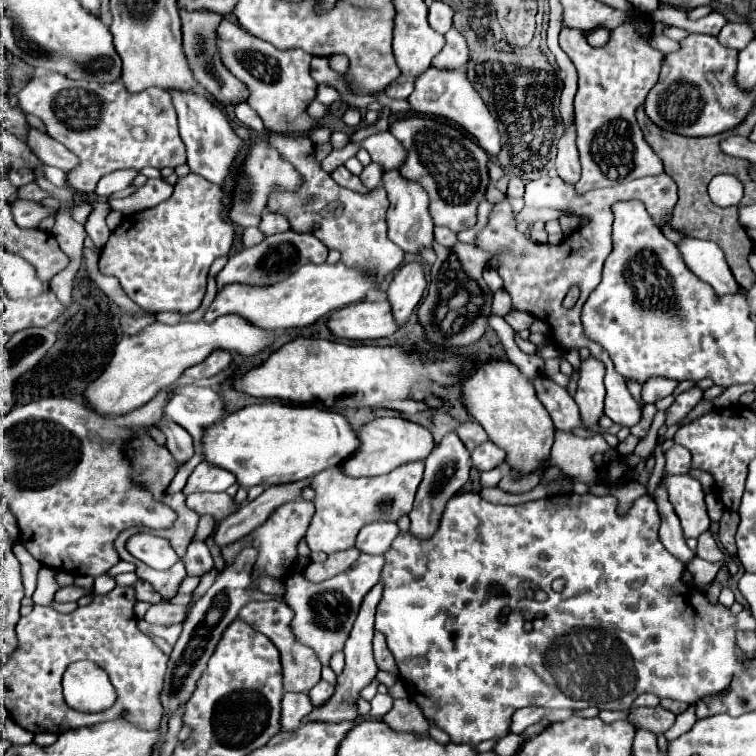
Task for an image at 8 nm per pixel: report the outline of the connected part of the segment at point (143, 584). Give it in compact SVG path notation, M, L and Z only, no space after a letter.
M139 579L139 581L133 585L133 589L135 589L135 595L137 595L139 601L157 603L157 601L161 599L161 595L159 595L157 591L153 591L153 587L151 587L147 581L141 581L141 579Z

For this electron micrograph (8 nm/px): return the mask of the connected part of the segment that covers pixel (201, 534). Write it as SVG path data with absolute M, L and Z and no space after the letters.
M201 517L201 521L199 521L199 525L197 525L197 531L195 531L193 541L207 541L207 539L213 535L213 529L215 529L213 519Z

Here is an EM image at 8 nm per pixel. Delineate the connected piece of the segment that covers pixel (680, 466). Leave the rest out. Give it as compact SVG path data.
M673 445L673 447L665 453L665 459L667 459L665 469L667 469L667 473L671 473L671 475L689 473L689 469L691 469L691 453L689 453L687 449L683 449L683 447Z

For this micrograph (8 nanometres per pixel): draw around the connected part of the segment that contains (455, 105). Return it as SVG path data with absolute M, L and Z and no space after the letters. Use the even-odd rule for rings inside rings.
M429 67L427 71L423 71L417 77L415 91L409 97L409 105L417 113L445 117L445 119L451 119L451 121L459 123L471 135L477 137L479 147L483 147L493 157L499 155L499 151L501 151L499 125L497 125L495 117L491 115L491 111L487 109L487 105L481 99L481 95L473 89L473 85L471 85L471 81L469 81L465 71L461 71L461 69L435 69L435 67Z

